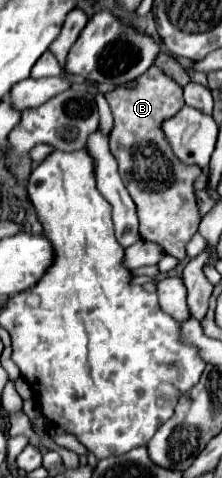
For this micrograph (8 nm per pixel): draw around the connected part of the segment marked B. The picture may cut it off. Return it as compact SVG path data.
M158 66L148 68L134 80L134 86L126 84L124 94L114 94L114 126L110 132L110 150L118 160L118 168L134 204L138 206L140 236L144 240L160 244L166 254L184 260L186 244L198 232L200 210L196 204L194 182L202 170L194 164L184 164L174 152L162 132L162 122L172 118L184 106L182 86L166 76Z

